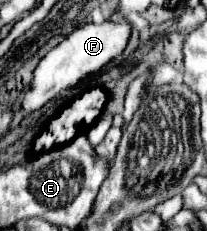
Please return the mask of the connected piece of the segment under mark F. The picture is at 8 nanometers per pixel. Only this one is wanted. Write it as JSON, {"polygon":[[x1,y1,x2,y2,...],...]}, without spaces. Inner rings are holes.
{"polygon":[[108,18,102,24,94,24,94,22,80,24,70,36,66,36,56,48,52,48,40,60,38,68,34,70,30,90,20,96,22,110,26,114,30,114,32,110,36,110,36,108,44,106,48,100,52,100,58,92,72,88,80,80,84,80,86,76,92,76,98,70,102,70,108,62,112,62,118,54,122,54,128,38,130,38,130,24,128,22,118,22,114,18]]}

